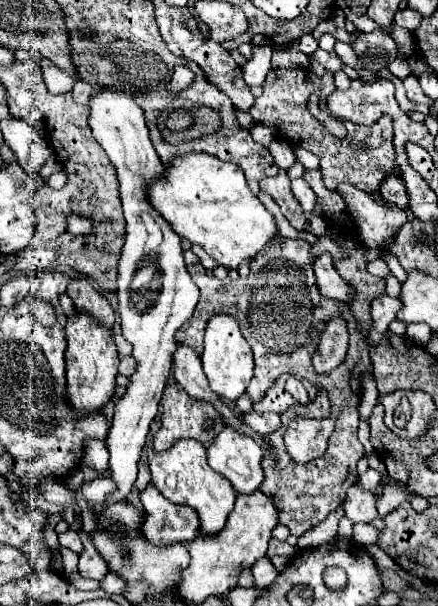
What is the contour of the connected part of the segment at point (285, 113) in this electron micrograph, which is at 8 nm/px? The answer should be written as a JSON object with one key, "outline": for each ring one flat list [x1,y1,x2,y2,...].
{"outline":[[302,68,296,70,272,70,266,76,264,92,256,98,256,104,250,110,250,116,256,124,274,126,278,136,288,140,294,146,302,146,308,152,320,158,320,172,322,182,328,190,336,190,340,184,352,184,364,192,376,194,380,192,382,180,394,174,400,176,400,166,396,164,396,150,394,150,394,132,390,116,382,116,374,126,358,126,352,122,344,122,348,128,348,136,336,138,332,136,310,112,308,112,308,98,316,92,316,82,320,78,308,78,308,72]]}

